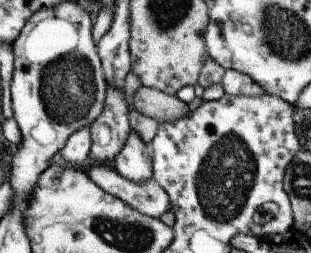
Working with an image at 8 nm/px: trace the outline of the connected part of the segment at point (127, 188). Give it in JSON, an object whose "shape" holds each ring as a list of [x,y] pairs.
{"shape":[[[110,164],[92,165],[88,177],[100,189],[123,200],[142,215],[160,219],[162,213],[171,211],[168,193],[153,178],[142,183],[132,183],[118,175],[118,171]]]}

